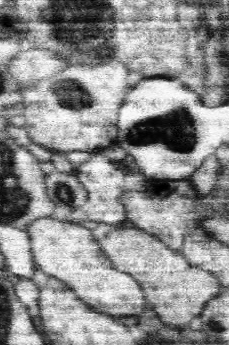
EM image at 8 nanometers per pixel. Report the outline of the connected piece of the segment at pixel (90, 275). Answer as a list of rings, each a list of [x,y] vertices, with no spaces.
[[[52,216],[37,217],[25,227],[30,240],[32,259],[37,271],[42,271],[63,281],[78,296],[106,315],[134,315],[142,311],[142,291],[130,279],[130,275],[112,269],[108,258],[103,255],[99,244],[92,237],[91,230],[69,220],[58,220]]]

